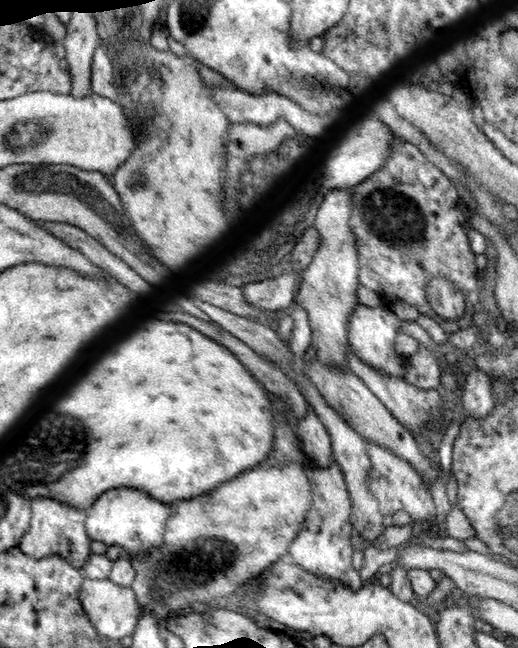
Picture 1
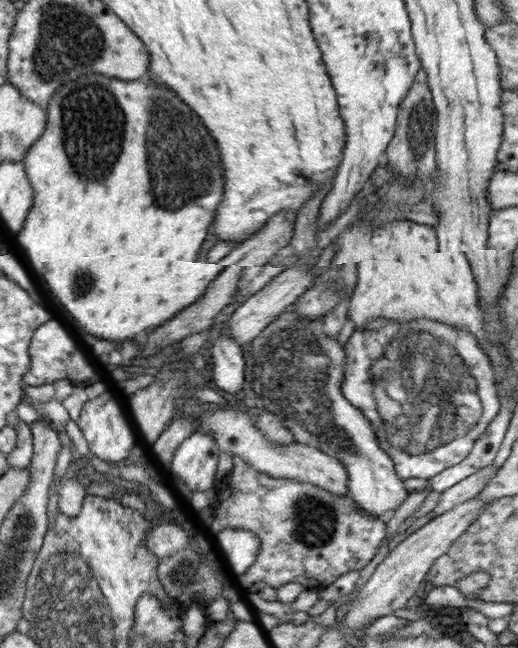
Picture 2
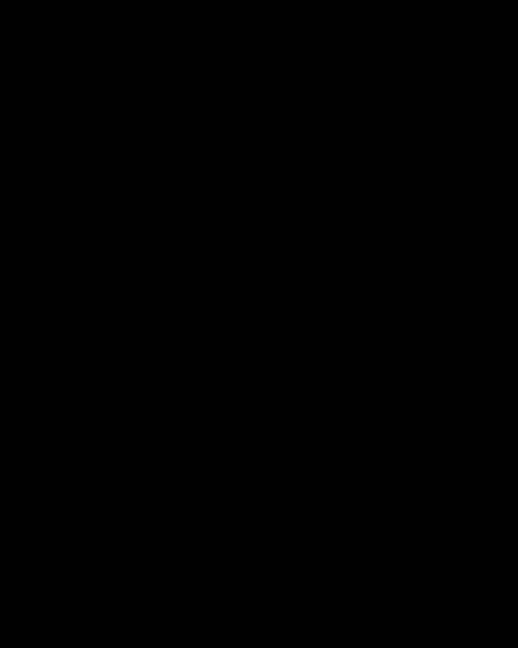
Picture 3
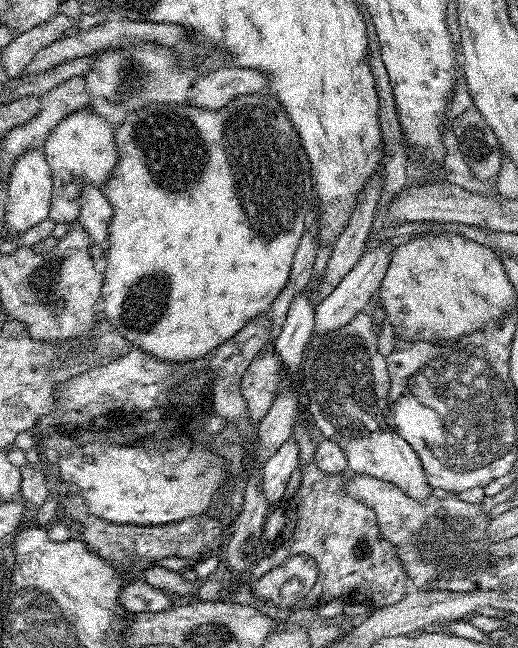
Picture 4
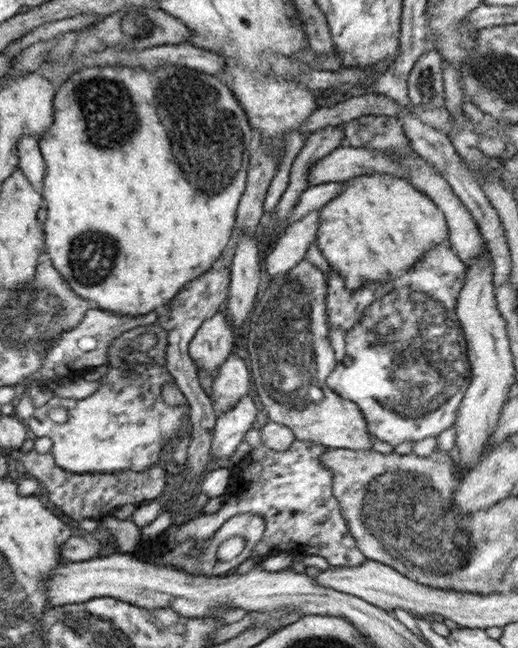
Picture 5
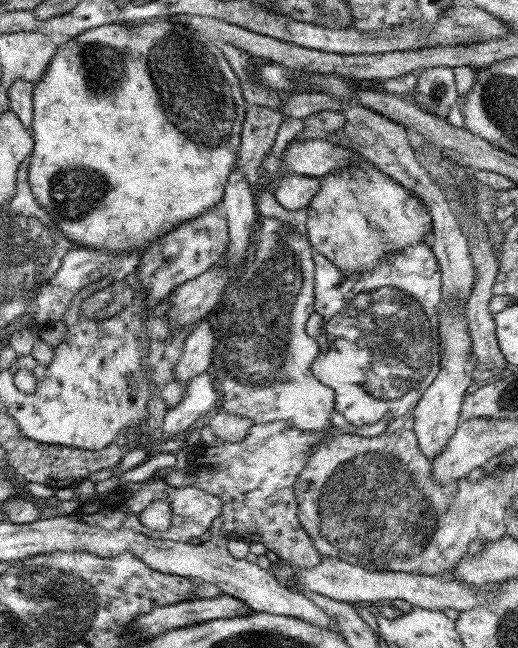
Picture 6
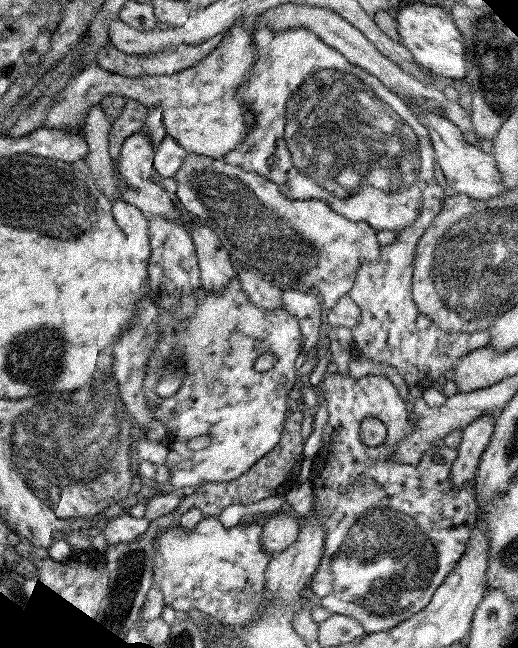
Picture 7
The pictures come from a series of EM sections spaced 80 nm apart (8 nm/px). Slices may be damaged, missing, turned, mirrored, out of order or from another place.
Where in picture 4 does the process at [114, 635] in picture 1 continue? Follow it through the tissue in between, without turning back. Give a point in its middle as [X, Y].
[29, 192]

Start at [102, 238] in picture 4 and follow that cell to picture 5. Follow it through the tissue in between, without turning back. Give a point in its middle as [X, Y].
[31, 161]

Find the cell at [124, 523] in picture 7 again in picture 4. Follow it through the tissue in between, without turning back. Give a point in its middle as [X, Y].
[5, 479]

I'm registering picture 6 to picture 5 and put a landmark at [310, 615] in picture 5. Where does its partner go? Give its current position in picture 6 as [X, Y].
[260, 611]

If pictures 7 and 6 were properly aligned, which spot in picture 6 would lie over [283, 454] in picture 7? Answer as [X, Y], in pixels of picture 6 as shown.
[79, 464]

